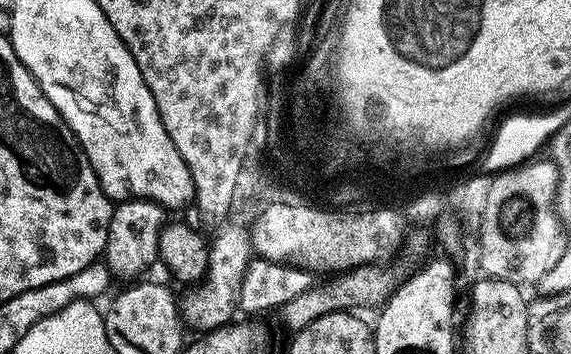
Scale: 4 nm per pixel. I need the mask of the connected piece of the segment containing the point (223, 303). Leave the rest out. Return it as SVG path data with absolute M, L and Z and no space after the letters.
M226 225L224 228L221 228L221 229L226 228L226 230L219 231L218 234L214 236L214 238L211 238L211 257L209 259L209 268L205 277L202 278L200 282L196 283L196 285L194 285L192 288L186 289L189 291L186 292L185 299L183 297L180 299L179 309L181 311L181 316L182 316L184 325L188 327L188 329L190 326L190 328L193 330L201 330L197 332L208 332L211 330L222 329L230 325L230 323L234 321L233 310L236 311L238 309L238 286L241 284L241 281L244 278L244 272L247 269L249 261L251 259L251 249L250 249L250 238L248 236L248 233L246 233L244 229L241 231L240 228L237 226L229 226L229 227L228 226L229 225Z

